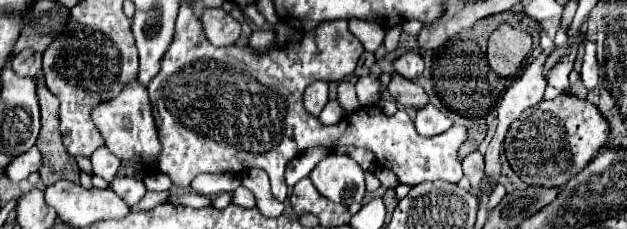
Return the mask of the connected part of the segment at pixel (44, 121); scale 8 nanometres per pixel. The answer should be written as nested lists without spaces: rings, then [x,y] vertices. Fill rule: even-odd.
[[[37,77],[37,95],[41,105],[41,133],[37,139],[37,149],[41,149],[43,163],[39,169],[41,181],[51,185],[59,179],[79,183],[79,167],[75,159],[67,153],[59,133],[59,101],[45,87],[43,79]]]

